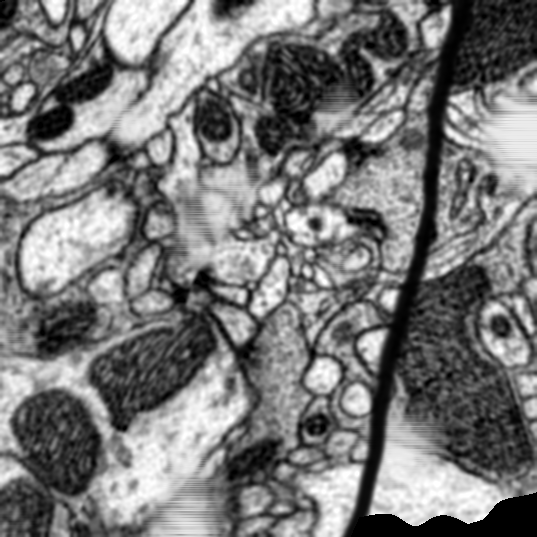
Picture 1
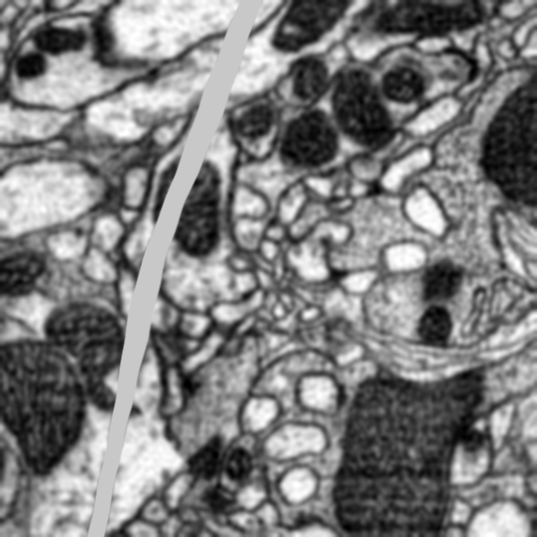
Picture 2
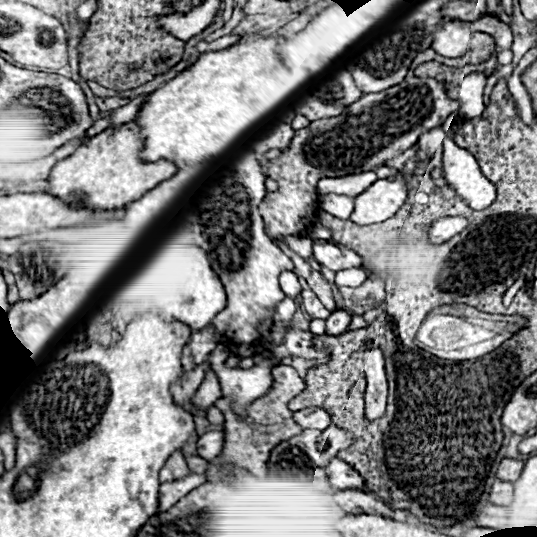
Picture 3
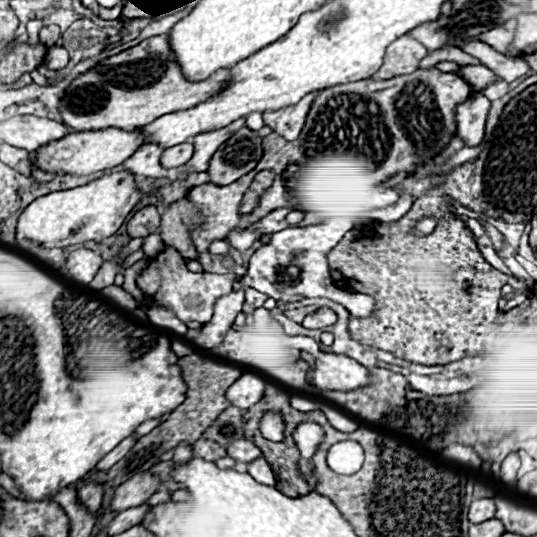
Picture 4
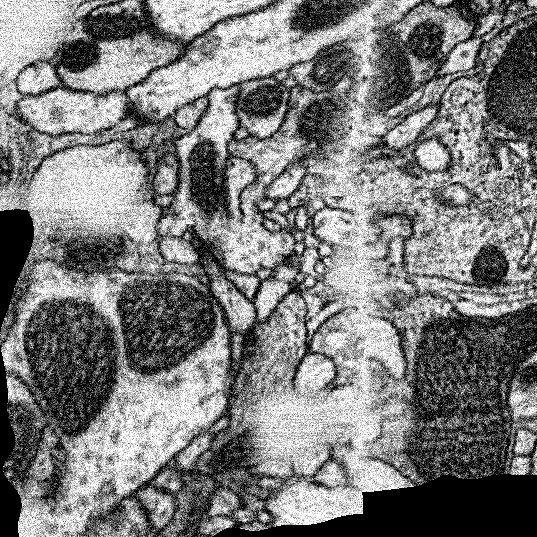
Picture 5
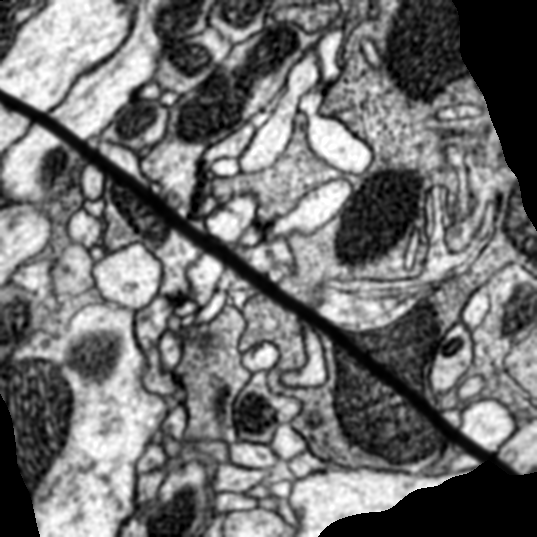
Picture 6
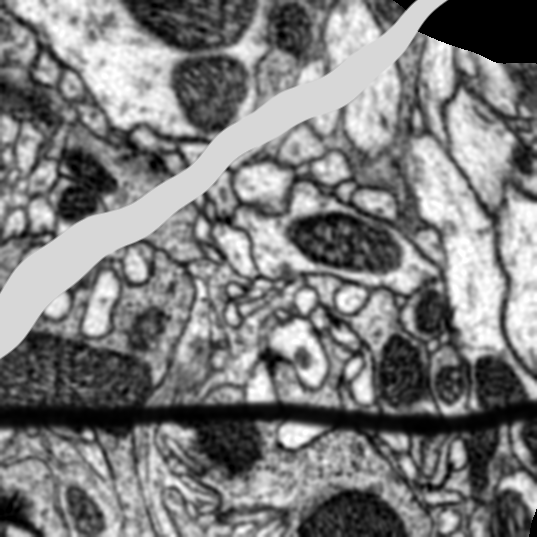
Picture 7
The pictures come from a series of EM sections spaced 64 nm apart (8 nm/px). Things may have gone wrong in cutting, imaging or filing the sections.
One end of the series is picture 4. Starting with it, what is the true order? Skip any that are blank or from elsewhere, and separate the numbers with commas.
4, 1, 5, 2, 7, 6, 3

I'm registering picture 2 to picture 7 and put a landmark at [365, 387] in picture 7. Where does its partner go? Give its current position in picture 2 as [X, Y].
[336, 173]

